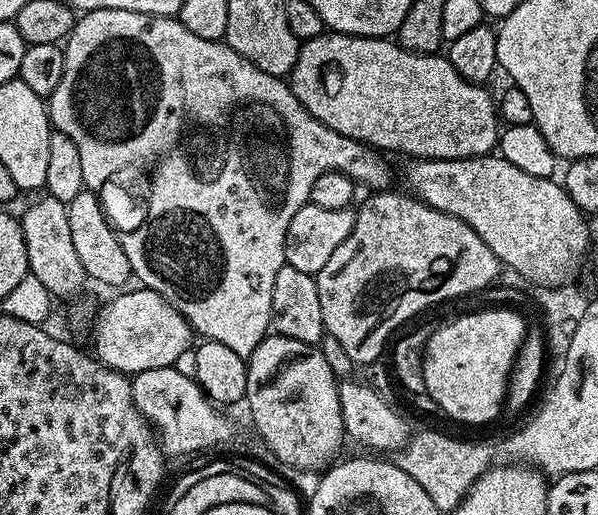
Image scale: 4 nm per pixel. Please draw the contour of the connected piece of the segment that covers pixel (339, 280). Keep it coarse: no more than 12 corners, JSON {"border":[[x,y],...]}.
{"border":[[374,191],[316,274],[366,365],[421,309],[497,282],[458,217]]}

